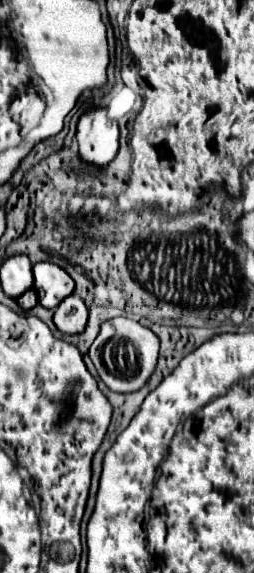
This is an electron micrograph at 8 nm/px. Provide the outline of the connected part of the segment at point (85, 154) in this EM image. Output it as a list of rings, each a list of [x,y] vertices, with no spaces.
[[[103,108],[87,110],[77,124],[79,156],[85,164],[105,168],[119,150],[119,126],[107,124]]]

